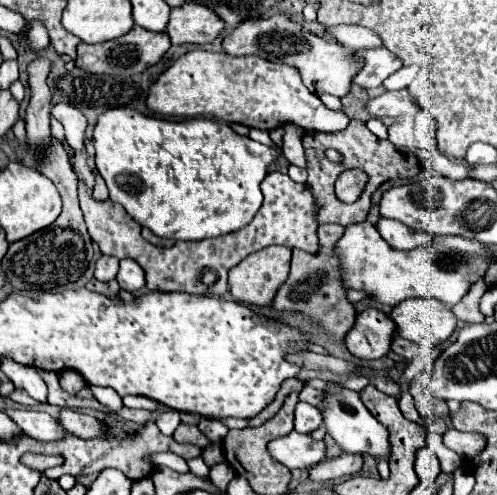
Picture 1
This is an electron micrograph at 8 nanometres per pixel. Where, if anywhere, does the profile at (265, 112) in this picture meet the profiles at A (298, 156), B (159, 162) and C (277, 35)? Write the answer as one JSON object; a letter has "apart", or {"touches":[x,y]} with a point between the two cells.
{"A":{"touches":[292,123]},"B":{"touches":[218,120]},"C":{"touches":[276,62]}}

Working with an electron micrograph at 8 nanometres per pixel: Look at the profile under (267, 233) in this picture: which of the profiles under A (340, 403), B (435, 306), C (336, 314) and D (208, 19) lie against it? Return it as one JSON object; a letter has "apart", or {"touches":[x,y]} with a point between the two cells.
{"A":"apart","B":"apart","C":{"touches":[318,244]},"D":"apart"}

